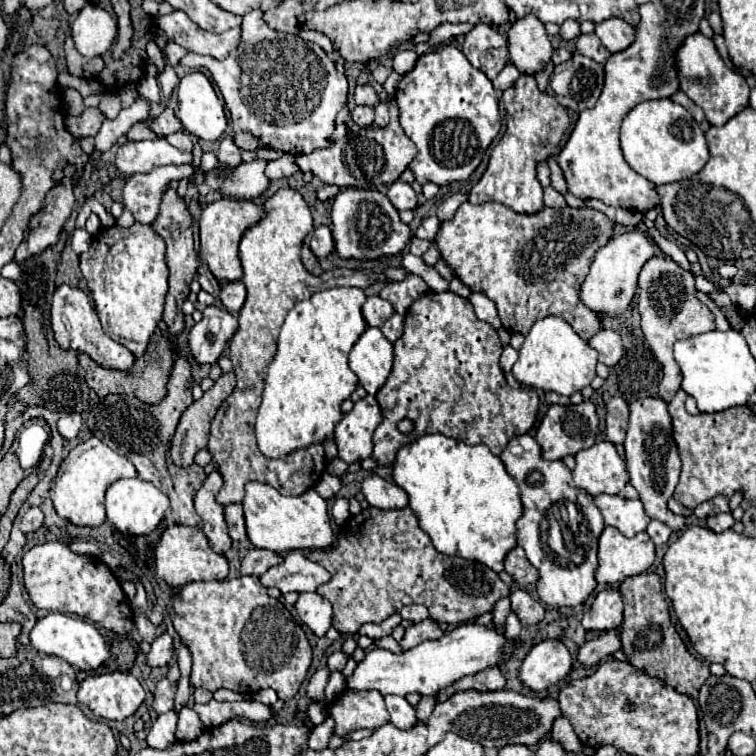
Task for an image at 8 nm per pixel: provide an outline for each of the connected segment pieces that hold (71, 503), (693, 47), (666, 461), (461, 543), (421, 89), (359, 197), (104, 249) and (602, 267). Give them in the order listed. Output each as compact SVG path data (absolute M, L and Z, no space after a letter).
M92 436L90 440L70 450L70 454L60 464L58 474L50 484L50 498L54 510L60 518L66 518L76 526L100 526L106 520L106 512L104 512L106 488L120 478L134 478L134 476L136 476L136 468L126 456L116 454L96 436Z
M700 32L686 36L682 46L674 52L674 60L676 60L680 90L686 92L692 98L692 102L704 110L706 120L712 126L726 124L732 116L736 116L738 112L742 112L748 106L750 88L748 88L744 76L736 70L730 70L724 64L722 56L718 54L718 50L710 38L702 36Z
M638 398L628 404L630 422L626 430L624 450L626 450L626 470L630 474L630 484L640 494L644 510L650 518L662 520L672 530L682 530L686 526L684 516L676 516L668 510L668 500L674 494L678 484L678 476L682 470L682 460L678 454L678 446L672 438L672 420L668 414L666 402L656 402L654 398Z
M444 434L420 436L396 452L392 470L394 482L408 492L410 508L418 514L418 524L422 526L422 530L426 530L438 552L482 562L494 572L504 570L502 560L508 550L516 546L516 520L522 516L522 502L518 484L514 482L514 478L510 478L502 460L494 456L488 446L472 446Z
M442 46L436 52L422 54L416 66L402 76L394 98L400 110L400 126L404 128L406 136L414 142L418 150L416 158L410 162L410 170L414 172L414 178L420 184L434 182L438 186L446 186L452 182L468 180L470 174L482 162L486 148L498 136L502 126L498 112L498 98L492 82L486 78L486 74L474 68L456 46Z
M346 188L334 198L332 206L332 234L336 242L338 258L386 258L400 254L414 238L414 232L398 216L392 202L376 190Z
M136 222L130 228L104 228L100 230L90 244L90 250L80 254L80 270L84 278L88 280L88 288L92 292L96 312L100 316L104 332L124 344L134 356L142 356L150 336L154 334L158 322L162 320L162 310L164 310L164 298L168 292L168 268L164 260L164 242L162 238L152 230L152 226Z
M630 230L630 232L624 232L616 238L612 238L606 246L602 246L596 252L590 272L580 284L582 304L588 310L592 310L600 320L618 318L630 306L630 302L636 294L636 288L638 288L638 274L652 256L654 256L652 240L638 230Z

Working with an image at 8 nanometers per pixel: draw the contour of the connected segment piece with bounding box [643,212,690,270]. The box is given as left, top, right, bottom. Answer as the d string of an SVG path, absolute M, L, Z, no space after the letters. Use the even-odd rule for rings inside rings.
M645 212L643 213L643 222L647 226L647 231L650 233L654 242L666 254L668 254L680 267L684 270L690 270L690 263L688 262L684 251L682 251L673 241L662 236L655 227L653 221L646 218Z

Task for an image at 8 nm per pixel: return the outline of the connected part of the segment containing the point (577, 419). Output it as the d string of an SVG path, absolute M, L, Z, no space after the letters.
M582 402L576 406L552 404L536 430L536 442L542 448L544 460L562 460L568 454L574 456L580 450L590 448L596 442L596 432L598 432L598 416L596 416L596 408L592 402Z

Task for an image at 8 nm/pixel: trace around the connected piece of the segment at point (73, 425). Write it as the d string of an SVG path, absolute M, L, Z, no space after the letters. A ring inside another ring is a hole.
M72 412L72 414L62 414L60 420L58 420L58 432L66 438L66 440L72 440L76 438L78 430L82 426L82 416L78 412Z

